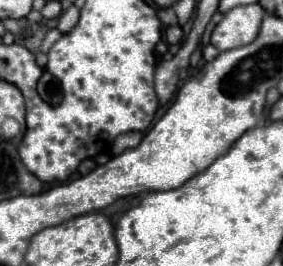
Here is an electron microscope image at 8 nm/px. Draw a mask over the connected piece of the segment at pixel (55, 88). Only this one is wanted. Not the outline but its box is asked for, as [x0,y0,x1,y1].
[39,71,63,105]

